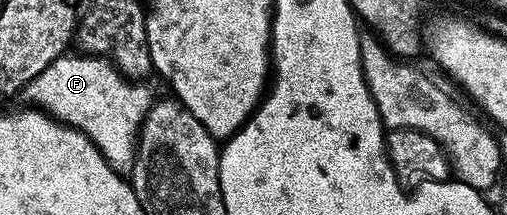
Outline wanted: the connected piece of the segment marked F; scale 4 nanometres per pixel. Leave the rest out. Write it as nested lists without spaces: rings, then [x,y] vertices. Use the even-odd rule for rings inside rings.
[[[78,56],[56,58],[26,84],[23,98],[30,107],[44,110],[64,126],[83,132],[99,148],[107,164],[116,173],[129,176],[137,155],[137,136],[155,95],[141,80],[126,78],[107,58]]]

